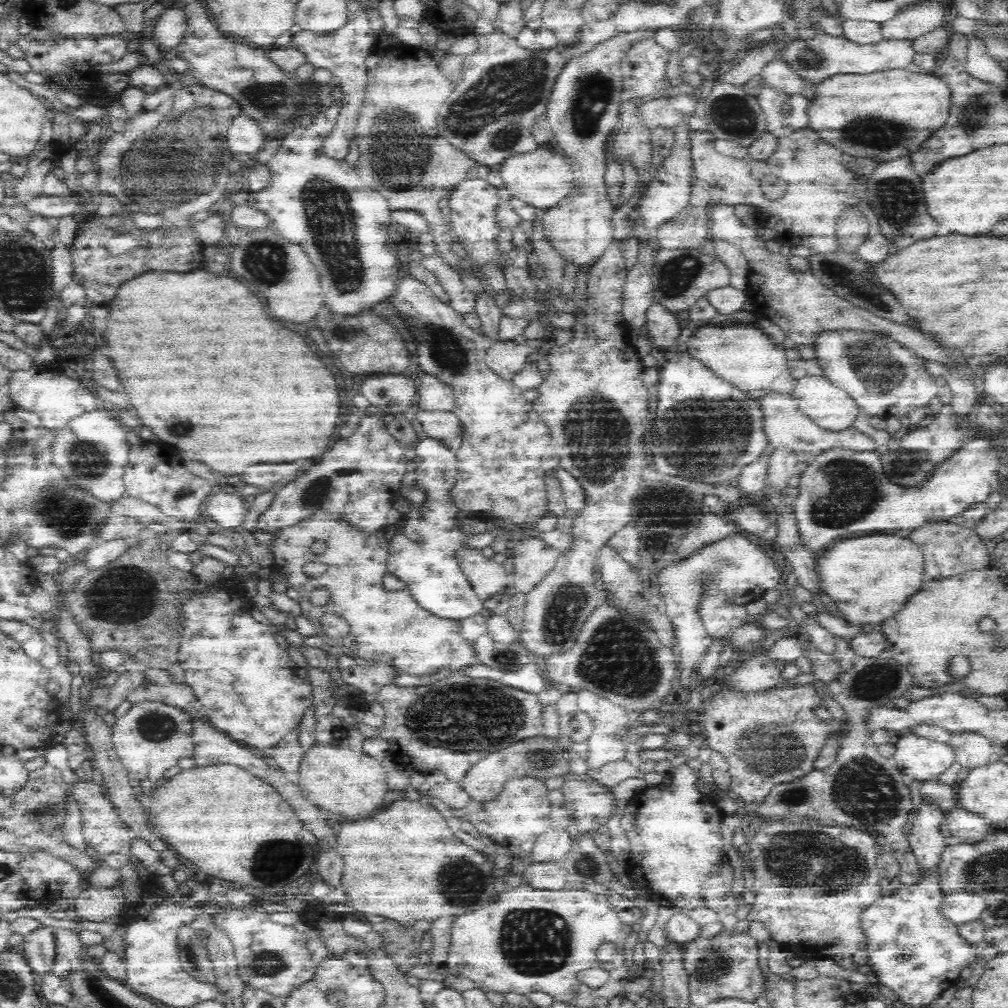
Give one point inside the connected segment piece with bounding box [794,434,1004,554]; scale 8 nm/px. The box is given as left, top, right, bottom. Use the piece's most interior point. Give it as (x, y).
(844, 493)

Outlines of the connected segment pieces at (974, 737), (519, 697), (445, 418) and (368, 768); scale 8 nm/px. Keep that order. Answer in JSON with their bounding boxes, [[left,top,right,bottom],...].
[[948,732,996,770],[376,674,546,782],[416,410,462,450],[300,744,386,818]]

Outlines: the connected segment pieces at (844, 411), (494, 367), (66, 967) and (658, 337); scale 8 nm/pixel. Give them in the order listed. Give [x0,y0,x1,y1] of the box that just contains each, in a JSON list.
[[798,376,858,432],[486,342,534,382],[46,926,84,978],[644,304,680,352]]

